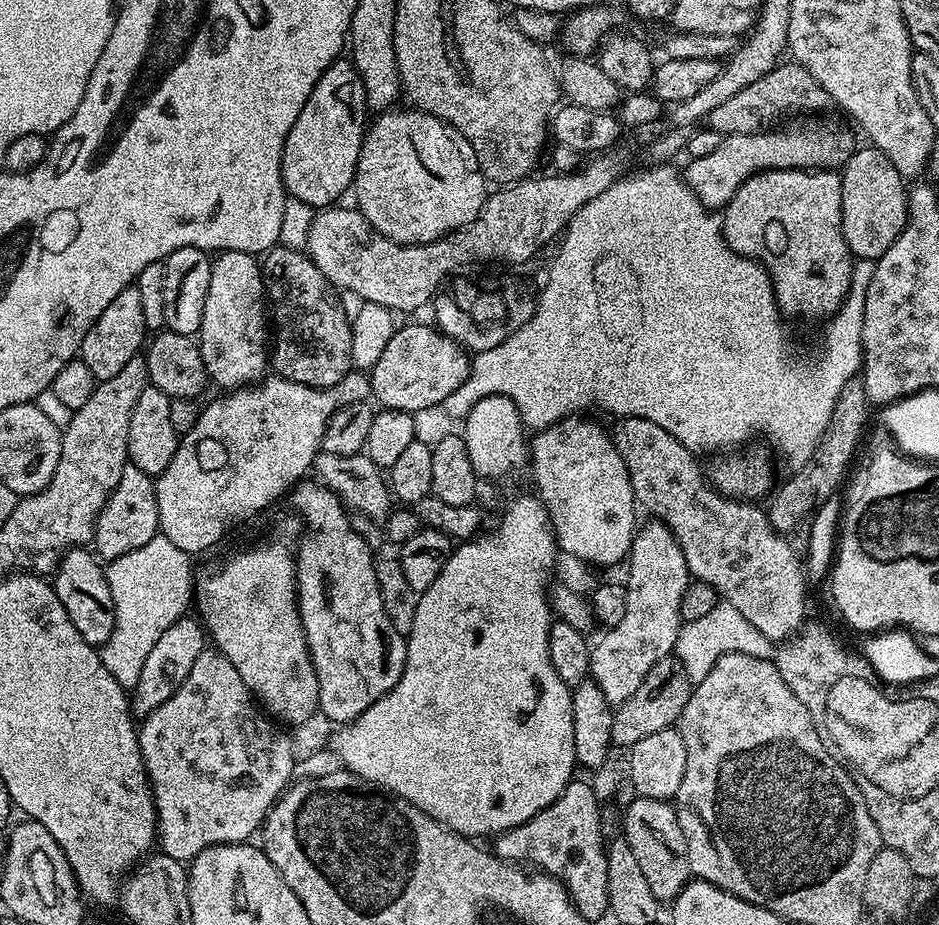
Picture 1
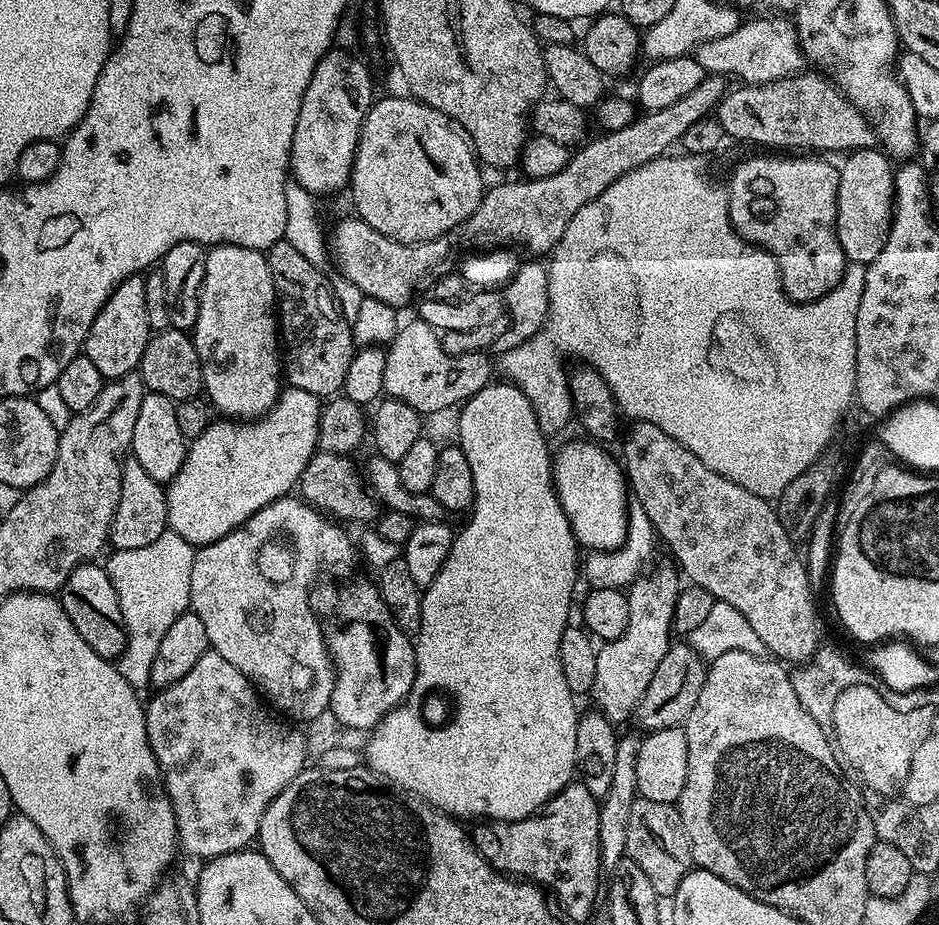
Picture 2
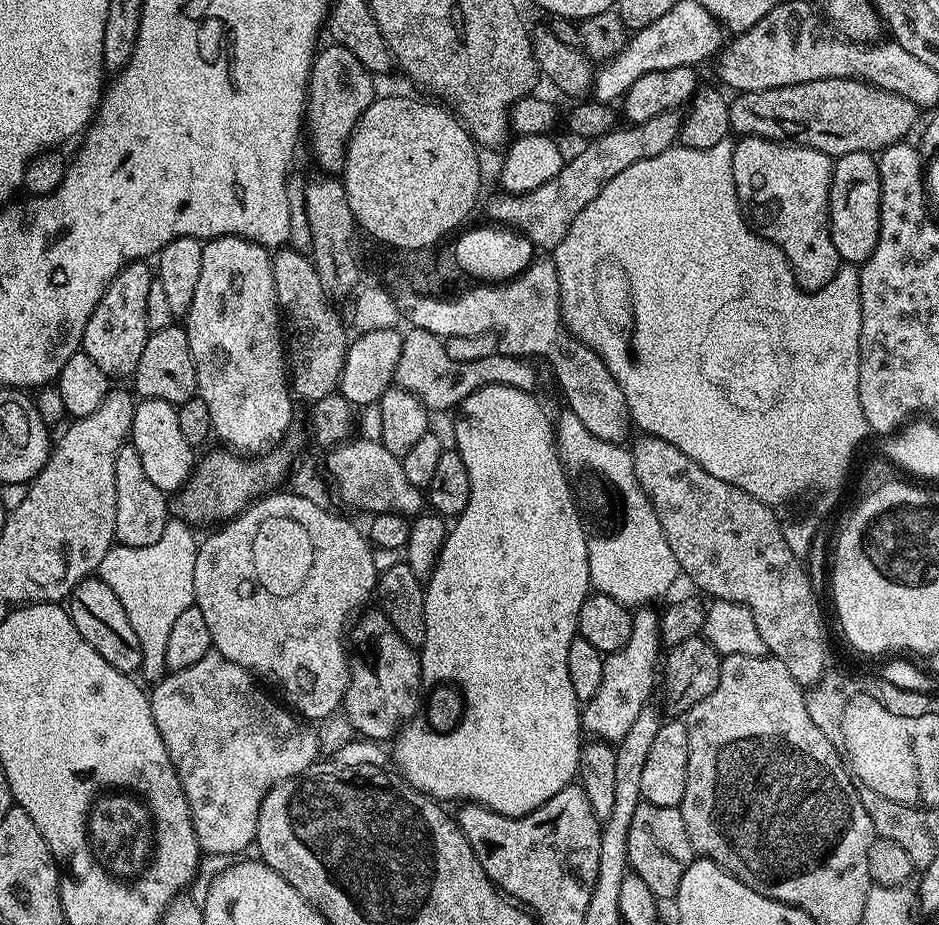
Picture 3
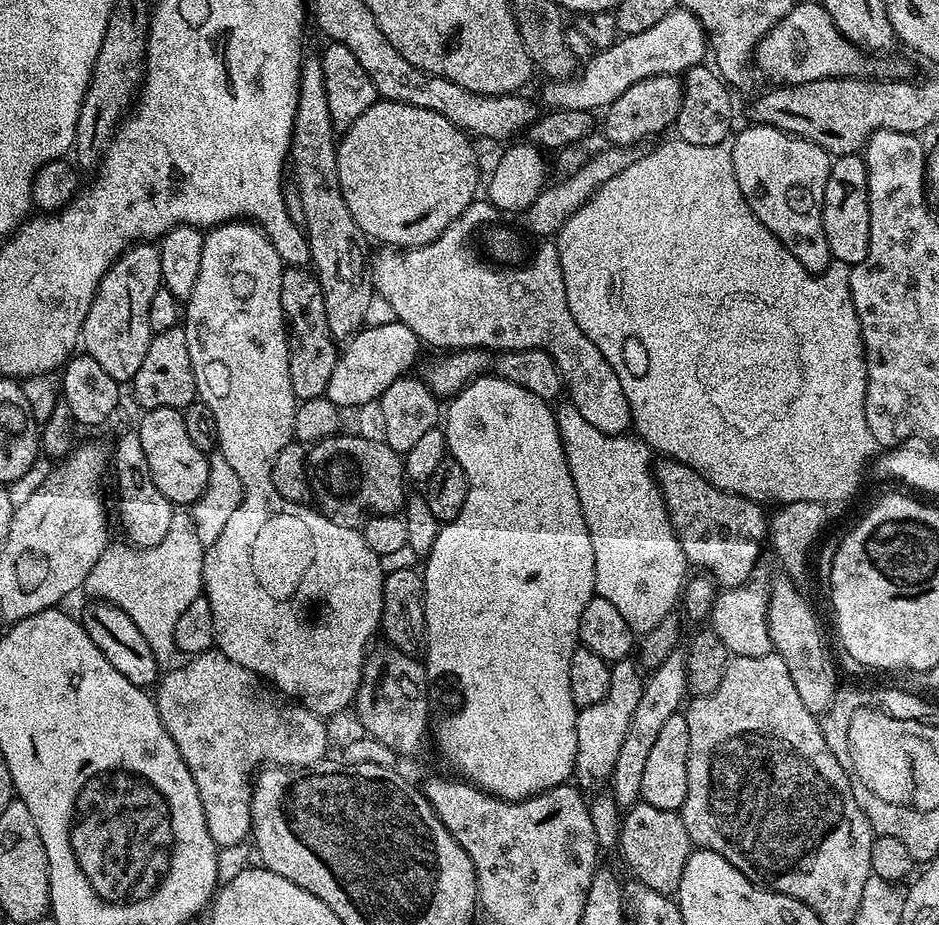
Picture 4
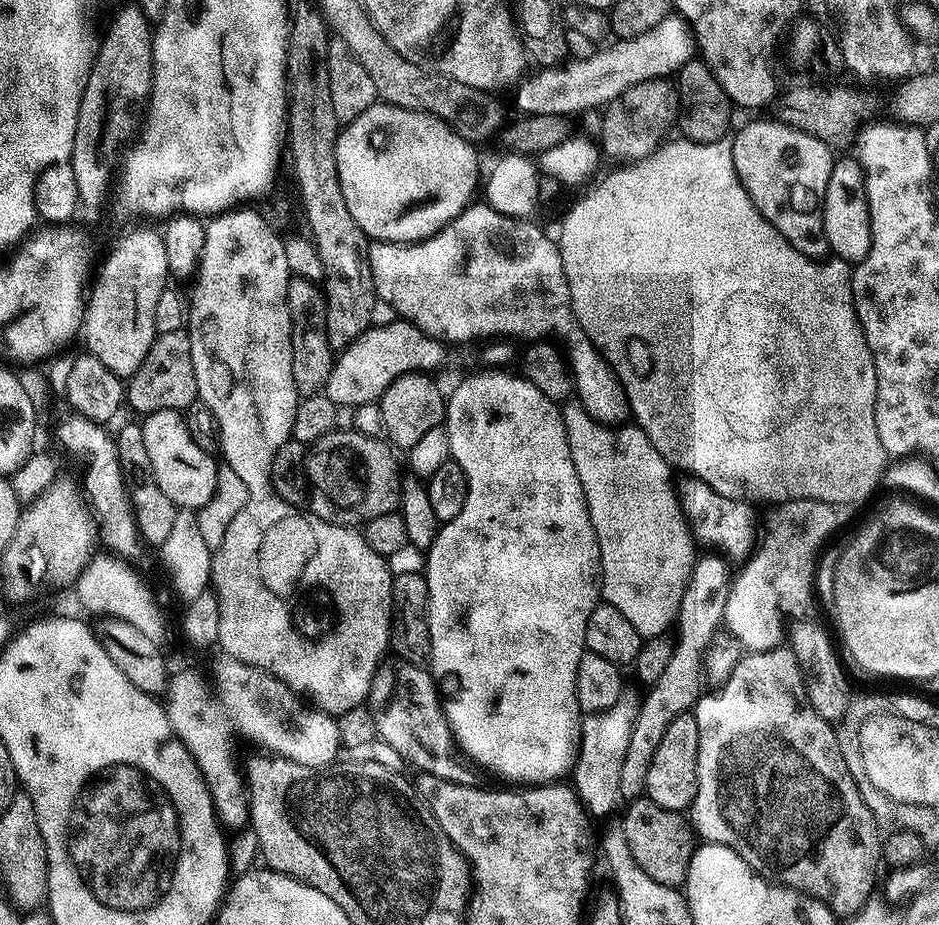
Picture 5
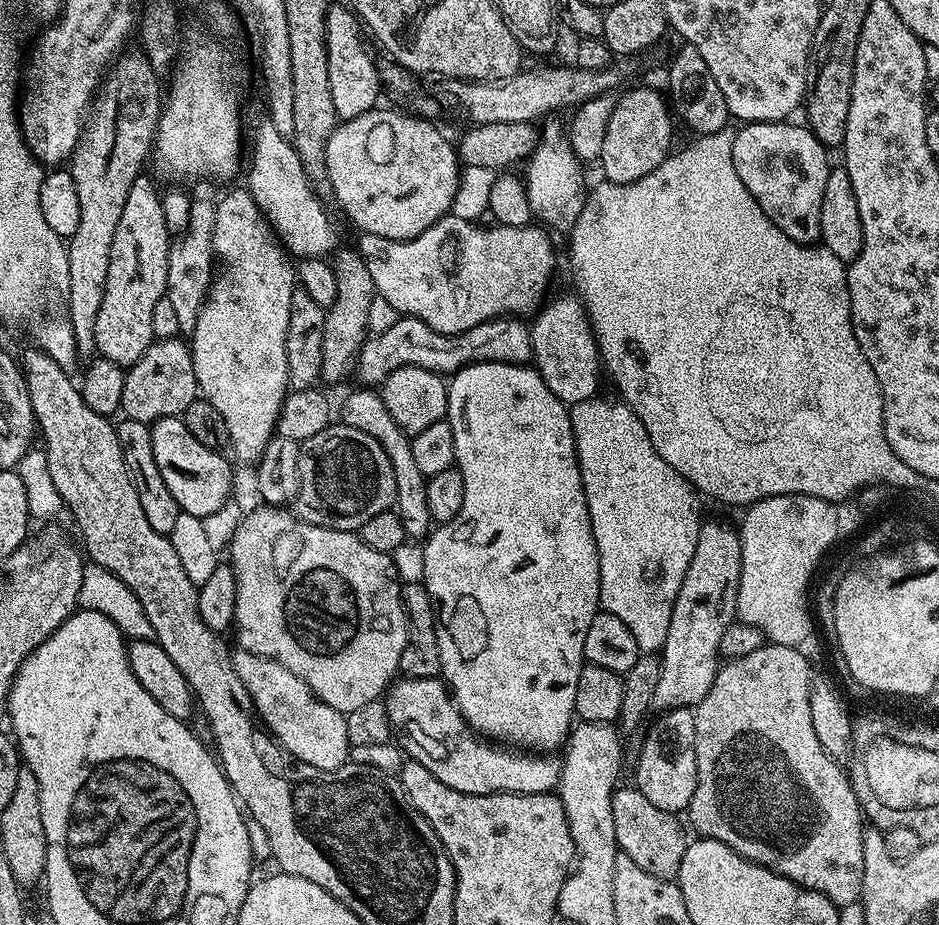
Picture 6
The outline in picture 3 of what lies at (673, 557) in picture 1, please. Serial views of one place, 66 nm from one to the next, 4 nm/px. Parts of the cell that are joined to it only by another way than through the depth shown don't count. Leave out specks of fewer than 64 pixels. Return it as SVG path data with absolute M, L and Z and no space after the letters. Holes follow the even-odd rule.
M645 606L632 612L632 633L630 642L622 646L622 650L610 652L604 656L602 666L602 686L598 686L598 694L590 698L582 708L582 728L589 737L597 741L619 742L626 738L626 730L642 714L644 708L649 707L652 696L652 687L658 684L658 665L662 660L662 641L660 638L660 612L655 607Z

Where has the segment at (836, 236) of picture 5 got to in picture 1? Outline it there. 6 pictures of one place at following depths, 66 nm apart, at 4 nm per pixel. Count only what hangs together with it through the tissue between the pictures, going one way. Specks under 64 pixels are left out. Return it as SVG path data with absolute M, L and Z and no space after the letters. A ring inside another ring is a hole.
M860 146L842 165L842 234L856 260L875 261L902 234L908 221L908 193L906 180L900 176L882 150Z

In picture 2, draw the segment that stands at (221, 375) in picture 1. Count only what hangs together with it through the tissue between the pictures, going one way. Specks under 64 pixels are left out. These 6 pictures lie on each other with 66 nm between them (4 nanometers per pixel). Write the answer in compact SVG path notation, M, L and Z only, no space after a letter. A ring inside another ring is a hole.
M218 244L207 249L204 257L204 284L200 288L200 301L198 302L198 318L196 325L190 329L190 335L198 350L198 358L202 366L203 391L206 393L211 407L217 413L228 418L259 418L265 416L274 407L282 391L282 352L278 347L278 316L274 282L270 278L267 255L261 249L243 248L237 244Z

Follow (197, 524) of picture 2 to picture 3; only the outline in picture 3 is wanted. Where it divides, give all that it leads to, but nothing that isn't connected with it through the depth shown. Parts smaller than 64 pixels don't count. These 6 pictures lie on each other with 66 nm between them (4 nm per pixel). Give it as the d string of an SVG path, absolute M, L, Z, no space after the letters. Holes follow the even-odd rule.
M284 446L269 450L259 458L245 458L231 450L212 452L197 463L188 483L180 489L179 515L189 525L227 522L244 511L253 500L279 489L289 479L294 456ZM216 520L216 521L215 521Z

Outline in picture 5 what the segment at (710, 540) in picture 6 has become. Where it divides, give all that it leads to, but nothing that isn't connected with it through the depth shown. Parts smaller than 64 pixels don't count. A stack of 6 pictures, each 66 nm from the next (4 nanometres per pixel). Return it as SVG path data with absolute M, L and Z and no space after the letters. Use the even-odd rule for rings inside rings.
M718 554L701 555L692 566L692 573L686 582L686 590L682 594L680 609L674 625L674 643L670 662L666 662L666 670L645 692L639 701L634 718L634 726L630 730L630 742L626 742L626 756L622 758L620 770L620 795L624 798L636 798L644 792L644 778L654 756L654 750L666 726L676 716L685 715L702 695L702 657L712 637L721 631L724 623L724 607L730 587L729 563Z

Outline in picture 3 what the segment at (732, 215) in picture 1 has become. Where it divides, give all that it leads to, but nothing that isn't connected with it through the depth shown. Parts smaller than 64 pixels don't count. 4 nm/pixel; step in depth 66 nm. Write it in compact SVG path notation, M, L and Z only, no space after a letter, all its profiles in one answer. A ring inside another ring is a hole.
M745 136L735 141L732 150L734 186L738 194L744 219L758 233L774 242L786 254L797 284L805 290L821 288L834 278L842 263L828 229L828 195L832 185L833 157L822 154L802 144L789 144L779 140L767 140L761 136Z

